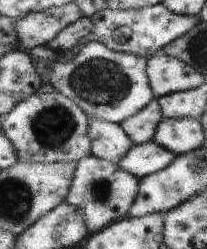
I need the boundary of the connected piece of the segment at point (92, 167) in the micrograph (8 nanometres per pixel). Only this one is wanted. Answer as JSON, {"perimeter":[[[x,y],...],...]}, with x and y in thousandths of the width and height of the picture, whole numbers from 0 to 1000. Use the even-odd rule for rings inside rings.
{"perimeter":[[[449,622],[377,659],[362,743],[348,747],[348,775],[329,787],[319,819],[348,819],[406,851],[435,932],[483,936],[546,896],[623,871],[638,827],[652,827],[681,779],[681,723],[594,683],[575,659]]]}

